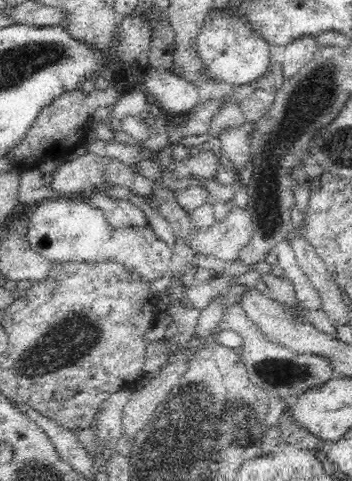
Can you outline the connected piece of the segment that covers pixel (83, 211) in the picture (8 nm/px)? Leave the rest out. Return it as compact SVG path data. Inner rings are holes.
M61 198L45 199L43 203L34 205L29 210L30 220L26 226L27 239L30 246L41 254L45 259L54 263L83 263L90 261L116 261L122 263L126 269L132 270L138 277L146 281L154 281L164 276L164 272L169 270L172 260L172 248L166 243L160 241L154 229L149 223L146 226L124 226L123 228L114 228L110 226L106 215L88 201L82 200L64 200Z

